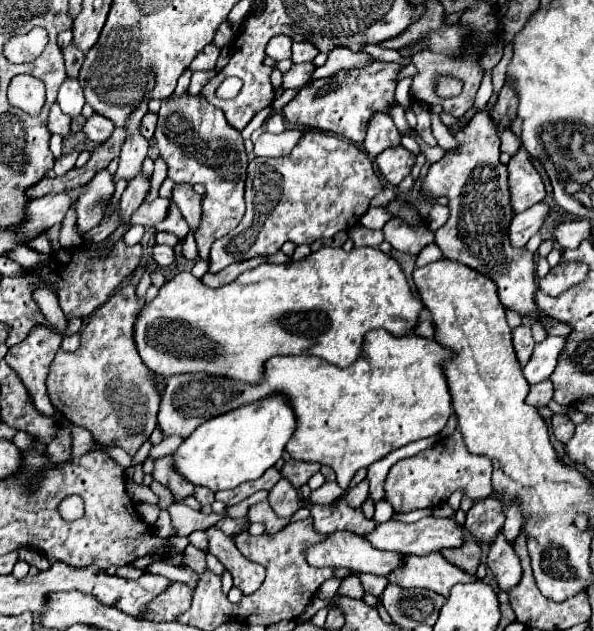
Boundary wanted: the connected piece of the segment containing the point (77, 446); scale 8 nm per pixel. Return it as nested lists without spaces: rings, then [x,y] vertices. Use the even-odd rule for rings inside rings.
[[[62,418],[60,424],[68,424],[70,430],[72,430],[72,444],[74,444],[72,446],[72,458],[78,458],[78,456],[82,456],[82,454],[86,454],[86,452],[94,449],[94,439],[88,430],[70,424],[66,418]]]

